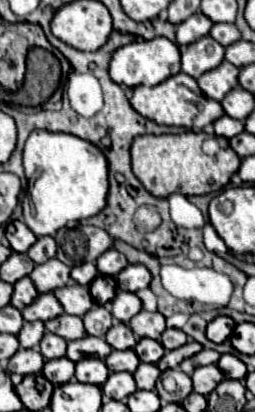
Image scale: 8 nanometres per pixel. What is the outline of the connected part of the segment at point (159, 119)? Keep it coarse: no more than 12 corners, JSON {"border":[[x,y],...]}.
{"border":[[178,72],[158,86],[138,86],[130,104],[144,118],[202,130],[220,102]]}

